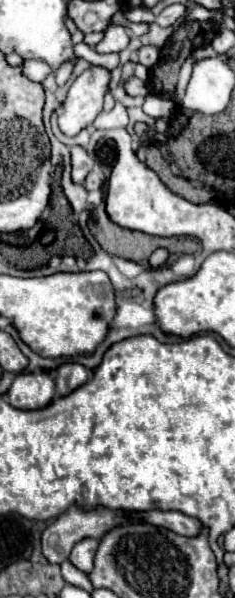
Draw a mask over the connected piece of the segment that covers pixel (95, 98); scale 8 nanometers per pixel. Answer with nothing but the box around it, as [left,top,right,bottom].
[57,67,109,137]

